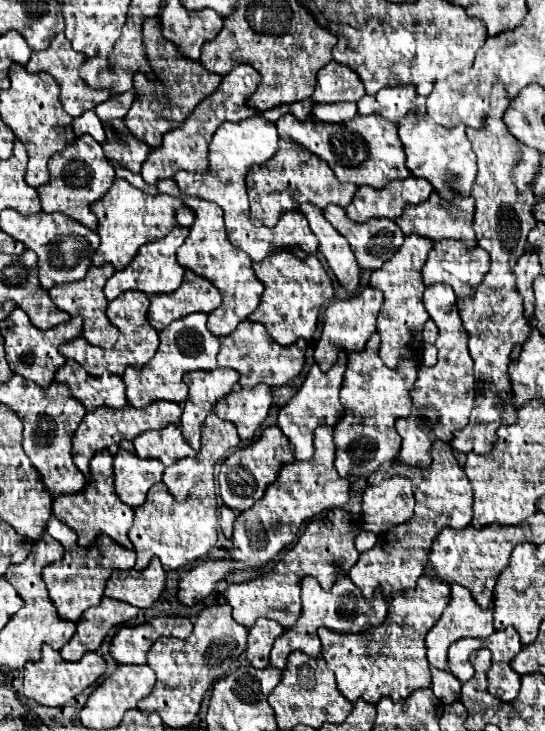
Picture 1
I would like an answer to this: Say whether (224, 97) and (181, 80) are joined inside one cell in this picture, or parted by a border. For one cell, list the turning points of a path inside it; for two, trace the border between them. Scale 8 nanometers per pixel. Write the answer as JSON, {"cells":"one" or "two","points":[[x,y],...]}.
{"cells":"two","points":[[151,148],[159,147],[166,133],[177,129],[194,112],[194,109],[204,99],[207,99],[207,96],[215,93],[223,78]]}

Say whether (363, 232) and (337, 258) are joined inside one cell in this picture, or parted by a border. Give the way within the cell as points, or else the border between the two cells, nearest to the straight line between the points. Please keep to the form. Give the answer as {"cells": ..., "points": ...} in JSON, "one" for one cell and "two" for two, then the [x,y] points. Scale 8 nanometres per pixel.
{"cells":"two","points":[[322,210],[326,221],[336,231],[339,231],[341,236],[346,238],[362,270]]}

